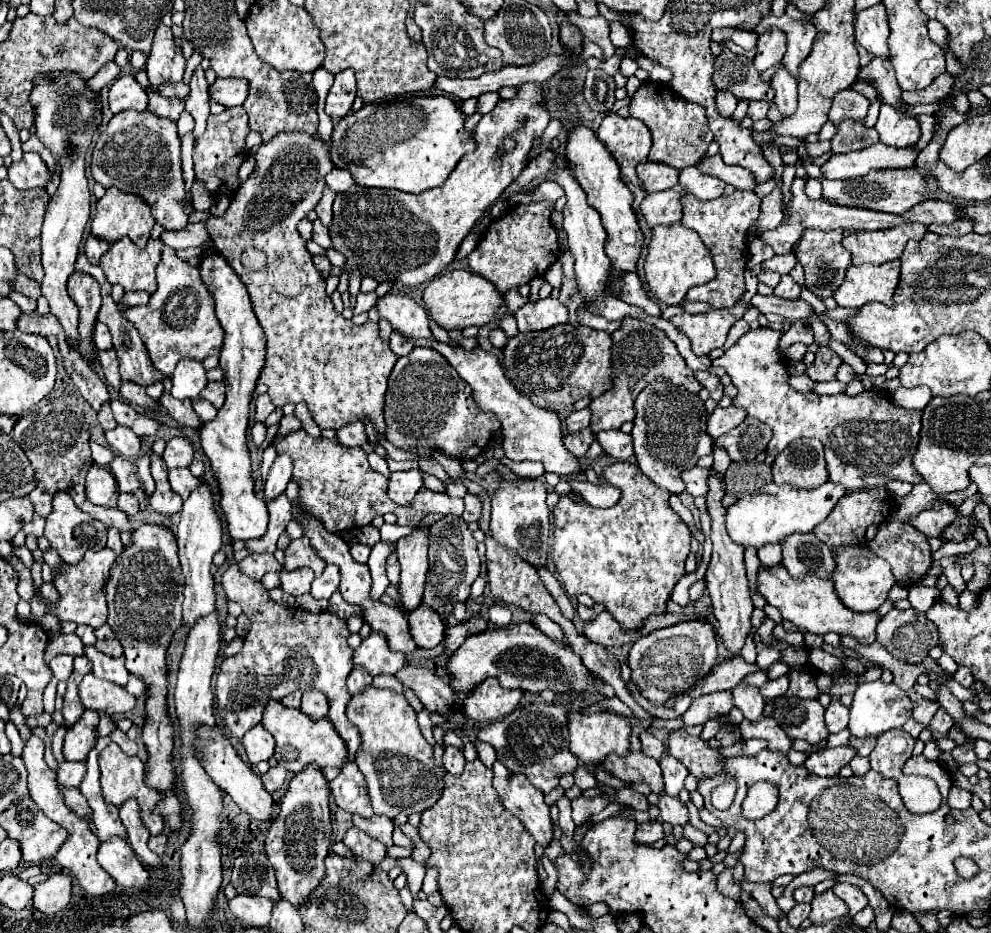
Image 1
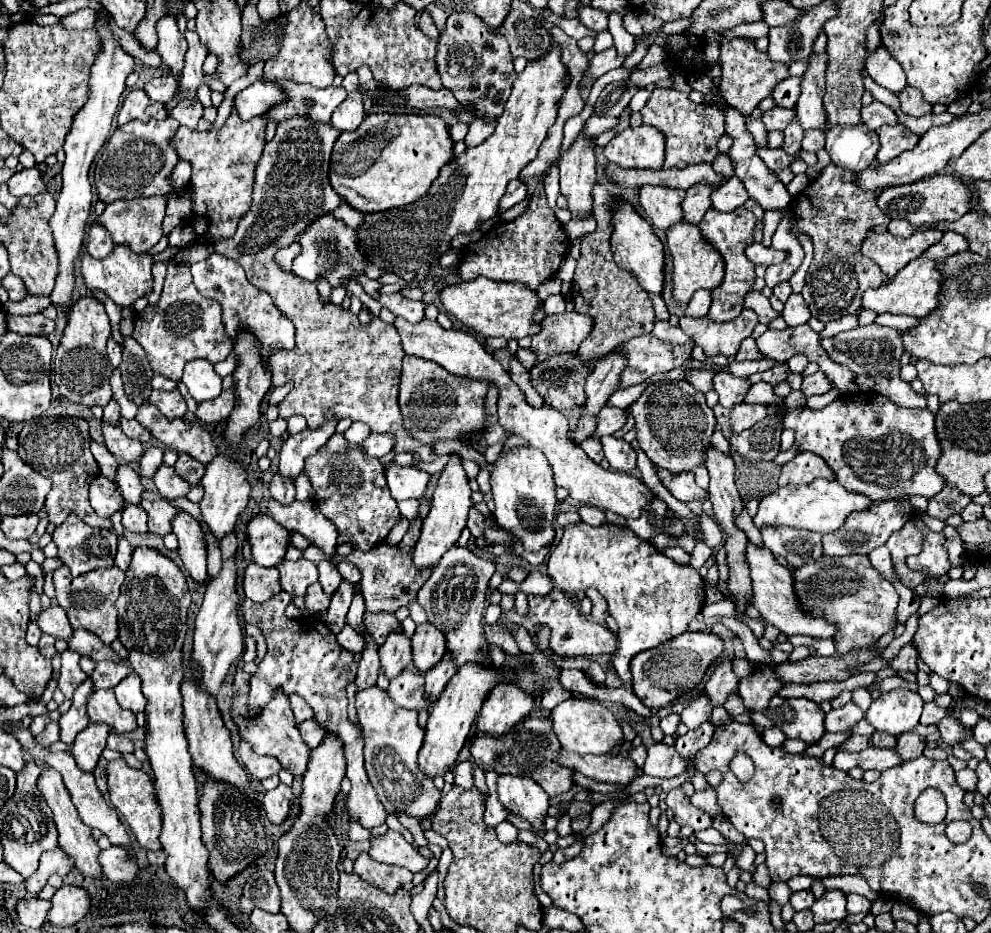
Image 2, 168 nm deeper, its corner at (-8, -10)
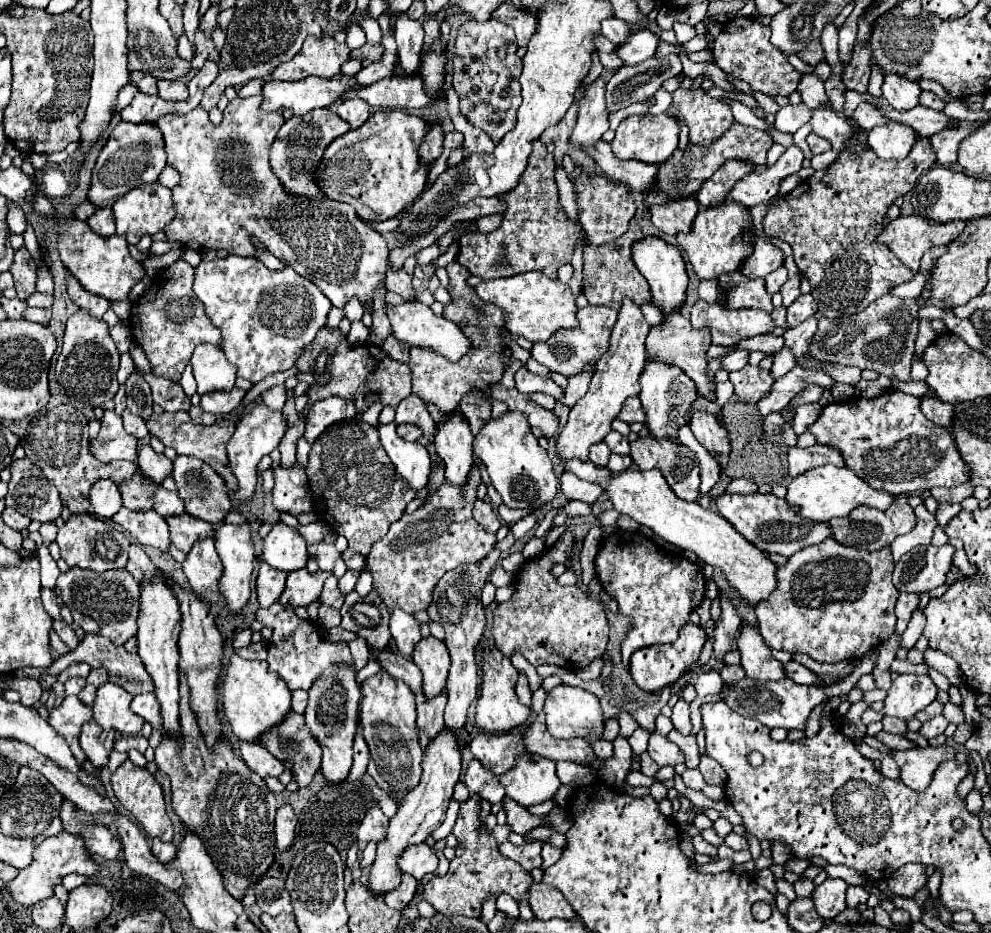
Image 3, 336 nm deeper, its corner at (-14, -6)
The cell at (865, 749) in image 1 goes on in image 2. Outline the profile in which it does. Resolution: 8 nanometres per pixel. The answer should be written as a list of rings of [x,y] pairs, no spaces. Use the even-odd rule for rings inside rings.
[[[874,732],[874,746],[892,748],[892,746],[896,746],[896,742],[898,742],[898,736],[892,736],[886,732]]]

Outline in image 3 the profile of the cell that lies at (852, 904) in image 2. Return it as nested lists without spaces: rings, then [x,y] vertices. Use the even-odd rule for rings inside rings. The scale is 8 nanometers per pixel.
[[[848,886],[848,896],[846,896],[846,904],[848,908],[858,908],[862,904],[866,904],[868,900],[868,892],[862,886]]]

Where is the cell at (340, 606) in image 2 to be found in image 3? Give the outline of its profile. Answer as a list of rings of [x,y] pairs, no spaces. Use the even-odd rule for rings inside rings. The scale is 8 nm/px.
[[[348,570],[348,572],[340,578],[338,588],[340,588],[340,592],[342,592],[344,596],[346,596],[346,594],[350,594],[350,592],[354,590],[354,584],[356,584],[358,576],[360,576],[360,570]]]

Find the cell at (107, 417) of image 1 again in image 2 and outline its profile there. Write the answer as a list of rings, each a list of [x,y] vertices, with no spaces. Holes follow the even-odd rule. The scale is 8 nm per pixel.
[[[110,400],[106,406],[104,406],[104,420],[110,420],[114,426],[118,426],[118,420],[120,420],[120,406],[116,400]]]

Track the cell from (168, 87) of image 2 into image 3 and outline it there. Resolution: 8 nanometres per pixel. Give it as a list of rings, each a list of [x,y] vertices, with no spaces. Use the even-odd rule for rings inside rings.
[[[132,72],[130,74],[130,82],[136,82],[138,88],[144,92],[144,94],[156,94],[158,92],[158,86],[156,86],[156,78],[150,78],[150,74],[142,74],[142,72]]]

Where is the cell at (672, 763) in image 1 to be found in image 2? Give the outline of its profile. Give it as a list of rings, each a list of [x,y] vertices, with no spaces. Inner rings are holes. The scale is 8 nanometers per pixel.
[[[652,744],[652,746],[648,746],[648,758],[646,758],[646,764],[642,770],[648,776],[674,778],[686,770],[686,762],[676,752],[674,746]]]

